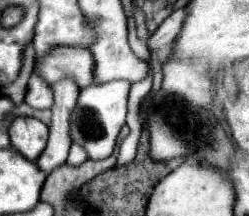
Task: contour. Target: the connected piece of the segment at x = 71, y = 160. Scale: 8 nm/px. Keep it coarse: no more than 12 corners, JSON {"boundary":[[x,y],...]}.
{"boundary":[[73,143],[69,149],[67,163],[69,165],[81,165],[89,157]]}

